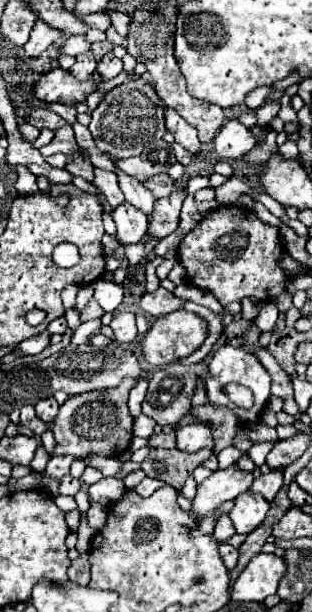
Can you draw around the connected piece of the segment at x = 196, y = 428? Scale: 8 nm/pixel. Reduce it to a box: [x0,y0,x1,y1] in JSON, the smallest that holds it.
[177,424,213,452]

